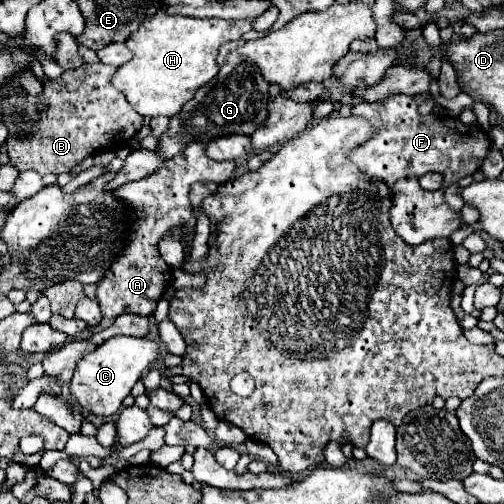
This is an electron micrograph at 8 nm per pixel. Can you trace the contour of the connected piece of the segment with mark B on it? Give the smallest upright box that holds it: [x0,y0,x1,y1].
[6,63,142,175]

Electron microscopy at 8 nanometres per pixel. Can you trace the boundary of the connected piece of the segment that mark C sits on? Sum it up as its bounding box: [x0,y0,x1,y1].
[70,337,160,417]

